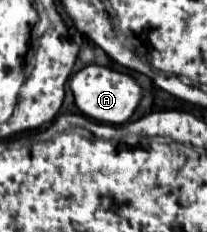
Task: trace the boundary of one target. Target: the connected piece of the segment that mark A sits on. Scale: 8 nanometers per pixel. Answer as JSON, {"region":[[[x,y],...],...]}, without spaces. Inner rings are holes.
{"region":[[[88,65],[88,67],[80,69],[70,79],[70,89],[74,93],[76,107],[86,117],[90,117],[94,121],[102,121],[102,123],[112,123],[112,125],[126,123],[142,99],[142,89],[130,75],[118,73],[108,67],[100,67],[100,65]]]}

